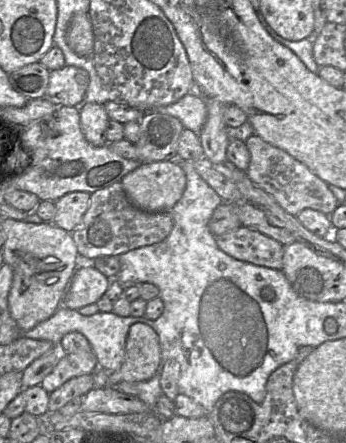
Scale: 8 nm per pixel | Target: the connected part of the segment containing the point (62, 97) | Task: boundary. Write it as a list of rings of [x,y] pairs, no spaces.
[[[65,65],[50,72],[49,84],[44,98],[50,102],[78,107],[89,85],[89,74],[82,68]]]

